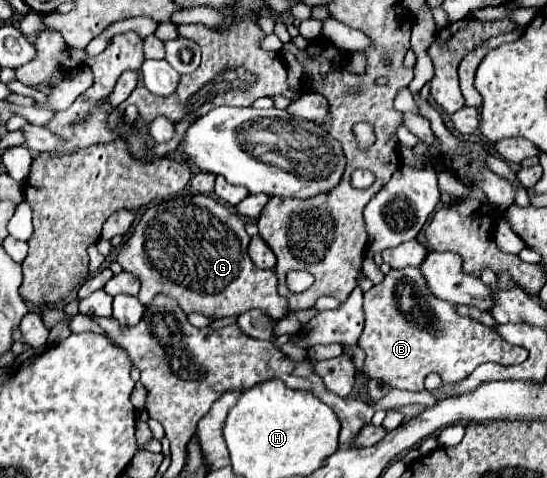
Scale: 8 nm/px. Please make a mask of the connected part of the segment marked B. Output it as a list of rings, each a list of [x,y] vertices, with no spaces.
[[[405,267],[405,269],[391,269],[385,275],[385,281],[379,285],[373,285],[363,295],[363,313],[365,313],[365,327],[359,337],[359,347],[365,351],[365,363],[363,373],[367,377],[385,379],[397,389],[405,391],[421,391],[421,383],[429,373],[439,373],[445,383],[453,383],[469,375],[475,367],[487,361],[495,361],[501,365],[517,365],[523,363],[529,353],[523,347],[511,345],[505,339],[501,339],[497,333],[493,333],[489,327],[469,319],[459,317],[449,301],[443,301],[435,297],[425,287],[425,279],[419,271],[419,267]]]

